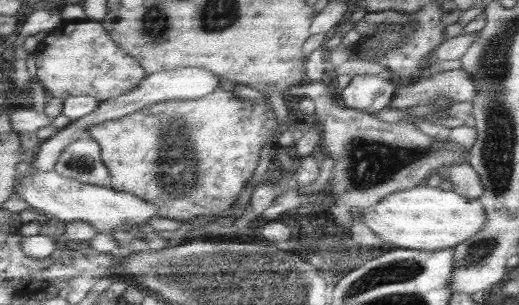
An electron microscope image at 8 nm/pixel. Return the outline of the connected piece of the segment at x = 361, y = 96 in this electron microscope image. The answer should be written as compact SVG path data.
M359 75L342 90L342 98L348 108L376 114L392 107L398 90L392 79Z

